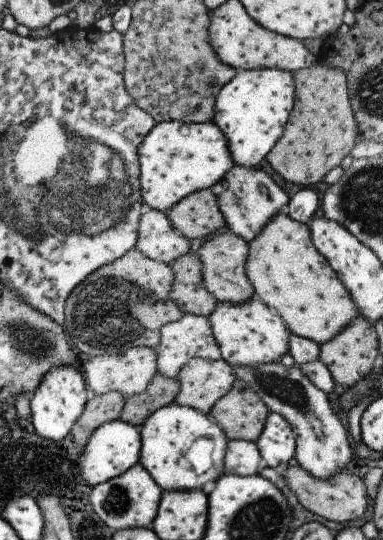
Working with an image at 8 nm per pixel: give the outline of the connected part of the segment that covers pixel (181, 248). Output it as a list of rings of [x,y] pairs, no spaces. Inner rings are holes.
[[[144,208],[138,220],[135,249],[147,258],[169,265],[193,249],[193,244],[172,229],[165,213]]]

